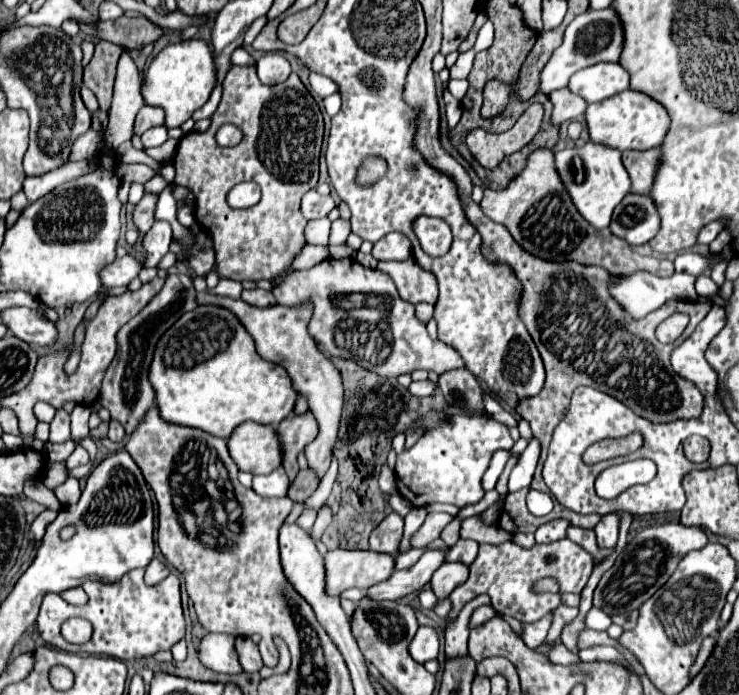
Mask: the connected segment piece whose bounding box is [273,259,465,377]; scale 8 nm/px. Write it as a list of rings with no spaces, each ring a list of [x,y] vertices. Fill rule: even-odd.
[[[325,259],[313,269],[287,273],[281,285],[273,289],[273,295],[279,305],[313,305],[307,331],[319,345],[319,351],[327,357],[351,359],[381,377],[399,377],[403,373],[413,373],[415,369],[443,375],[445,371],[465,367],[465,361],[453,347],[429,337],[425,323],[421,323],[415,315],[415,307],[399,297],[393,279],[379,269],[367,269],[351,259]],[[353,293],[363,293],[371,301],[371,307],[365,305],[357,311],[343,311],[335,305],[333,297],[345,297]]]

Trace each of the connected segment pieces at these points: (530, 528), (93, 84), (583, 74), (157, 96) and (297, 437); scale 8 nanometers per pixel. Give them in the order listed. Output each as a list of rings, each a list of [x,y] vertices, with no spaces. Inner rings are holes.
[[[527,489],[525,491],[515,491],[505,499],[501,519],[499,519],[499,525],[505,531],[509,531],[509,533],[515,533],[515,531],[535,533],[537,527],[541,527],[543,523],[549,523],[549,521],[559,519],[559,517],[569,517],[569,511],[565,513],[565,507],[561,507],[559,503],[555,503],[555,509],[549,515],[535,517],[535,515],[529,513],[529,509],[525,505],[525,495],[527,495]]]
[[[97,41],[93,59],[85,67],[83,83],[85,83],[85,87],[89,87],[95,93],[101,111],[107,111],[111,105],[115,69],[117,69],[117,61],[123,51],[125,51],[125,47],[121,47],[121,45],[115,45],[109,41]]]
[[[595,63],[595,65],[585,67],[575,73],[567,83],[567,89],[573,91],[575,95],[581,95],[587,103],[599,103],[607,97],[613,97],[613,95],[625,91],[627,87],[629,87],[629,73],[619,63]]]
[[[189,39],[181,43],[167,45],[149,65],[147,75],[141,85],[141,95],[147,105],[161,107],[165,111],[165,127],[181,127],[195,109],[203,107],[215,87],[213,55],[205,41]]]
[[[311,411],[305,415],[293,415],[277,425],[277,437],[283,451],[283,469],[289,475],[289,479],[295,479],[299,467],[297,467],[297,453],[305,449],[315,437],[317,437],[317,421]]]

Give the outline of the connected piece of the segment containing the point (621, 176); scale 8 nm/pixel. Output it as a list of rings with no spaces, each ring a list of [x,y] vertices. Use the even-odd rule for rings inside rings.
[[[589,141],[579,149],[573,147],[555,151],[555,167],[561,175],[561,181],[565,183],[565,189],[569,191],[569,197],[573,199],[573,205],[577,207],[577,211],[581,211],[585,221],[597,229],[609,227],[613,209],[621,203],[631,187],[629,175],[621,163],[621,153],[617,149]]]

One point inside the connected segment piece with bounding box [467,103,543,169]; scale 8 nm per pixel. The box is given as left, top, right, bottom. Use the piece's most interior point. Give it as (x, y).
(489, 149)

